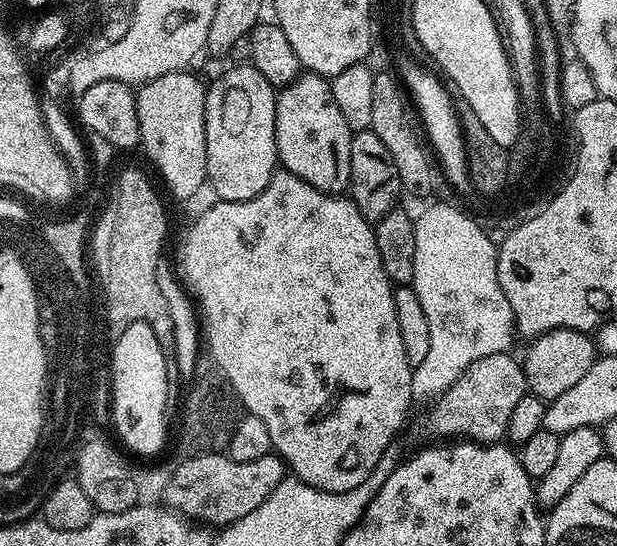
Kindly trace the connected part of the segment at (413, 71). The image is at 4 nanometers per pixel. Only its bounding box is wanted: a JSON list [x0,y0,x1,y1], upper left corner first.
[400,64,470,194]

